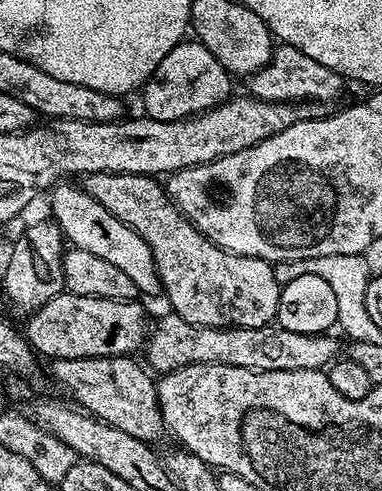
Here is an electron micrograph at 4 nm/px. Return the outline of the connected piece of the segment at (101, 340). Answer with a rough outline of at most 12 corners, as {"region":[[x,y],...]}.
{"region":[[62,293],[23,326],[46,360],[132,356],[140,302]]}

